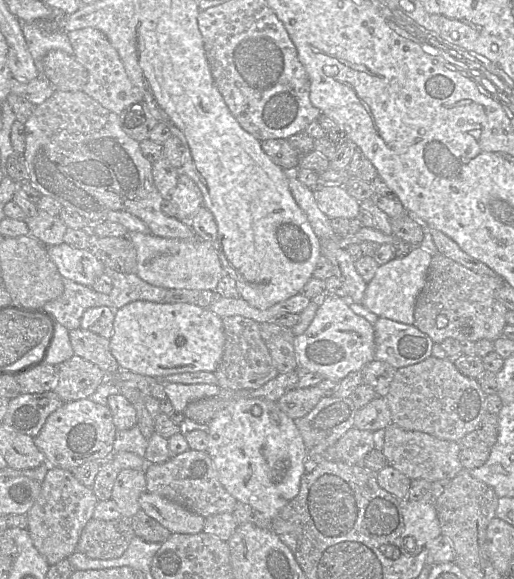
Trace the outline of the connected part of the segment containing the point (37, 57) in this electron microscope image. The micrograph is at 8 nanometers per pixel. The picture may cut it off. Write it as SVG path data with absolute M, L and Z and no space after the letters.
M20 21L22 32L31 56L42 75L41 60L52 50L61 50L74 55L67 33L61 29L45 29L33 22Z

